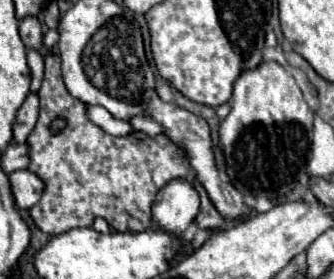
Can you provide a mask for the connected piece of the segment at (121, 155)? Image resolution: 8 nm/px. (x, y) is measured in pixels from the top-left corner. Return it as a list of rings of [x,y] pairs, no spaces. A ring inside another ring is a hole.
[[[49,53],[45,57],[45,77],[39,89],[39,99],[41,99],[39,121],[27,139],[31,147],[29,169],[35,171],[45,181],[45,191],[39,203],[29,209],[35,225],[49,235],[61,235],[77,227],[89,227],[95,217],[103,217],[109,223],[109,227],[115,231],[157,229],[157,223],[153,221],[153,215],[151,215],[151,207],[153,207],[157,191],[171,179],[177,179],[177,177],[193,179],[195,175],[195,171],[189,165],[189,157],[183,153],[183,149],[165,135],[149,137],[147,133],[131,131],[125,137],[113,137],[105,133],[101,127],[97,127],[95,123],[91,123],[87,117],[87,107],[79,99],[71,97],[69,91],[63,87],[57,53]],[[55,119],[65,121],[65,127],[59,133],[51,131],[51,123]]]

